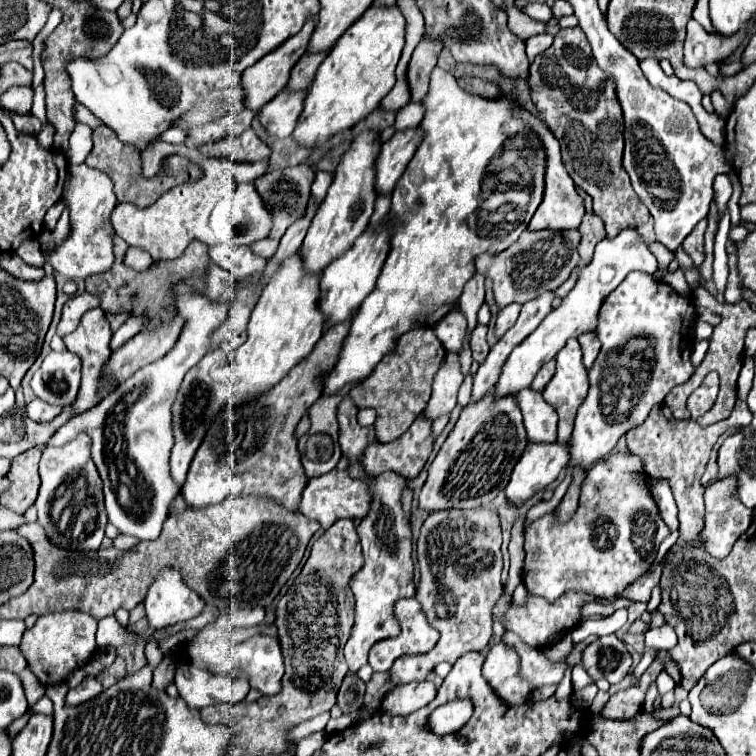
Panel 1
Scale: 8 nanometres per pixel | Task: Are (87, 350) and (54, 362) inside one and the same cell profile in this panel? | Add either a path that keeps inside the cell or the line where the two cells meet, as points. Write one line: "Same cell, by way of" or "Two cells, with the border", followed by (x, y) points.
Two cells, with the border (66, 350), (76, 353), (81, 358), (82, 364), (80, 389), (77, 398), (76, 400), (74, 400), (74, 402)

